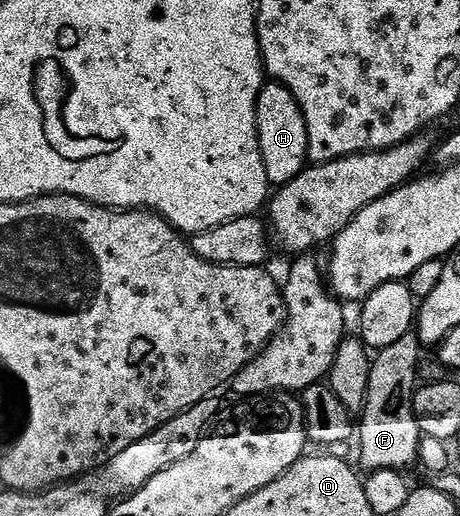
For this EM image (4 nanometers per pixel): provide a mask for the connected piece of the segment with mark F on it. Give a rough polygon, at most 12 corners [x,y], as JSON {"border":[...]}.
{"border":[[417,334],[373,356],[356,427],[367,472],[405,472],[414,416]]}

